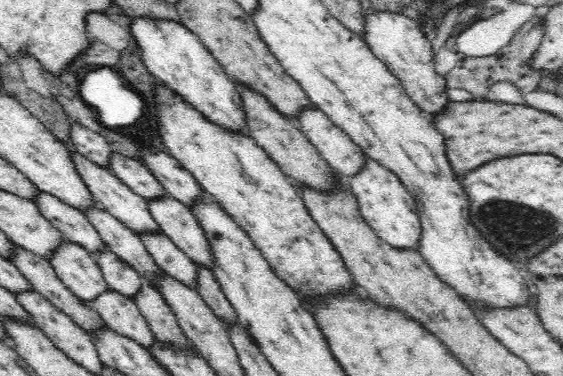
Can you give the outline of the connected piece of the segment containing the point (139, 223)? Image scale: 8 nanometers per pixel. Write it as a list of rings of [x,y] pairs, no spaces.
[[[75,153],[72,156],[76,170],[85,181],[88,189],[93,194],[94,200],[98,203],[101,210],[108,212],[116,218],[123,226],[129,230],[141,234],[160,234],[162,233],[159,223],[153,218],[149,204],[141,196],[133,192],[126,184],[123,184],[109,169],[103,169],[92,164],[83,156]]]

